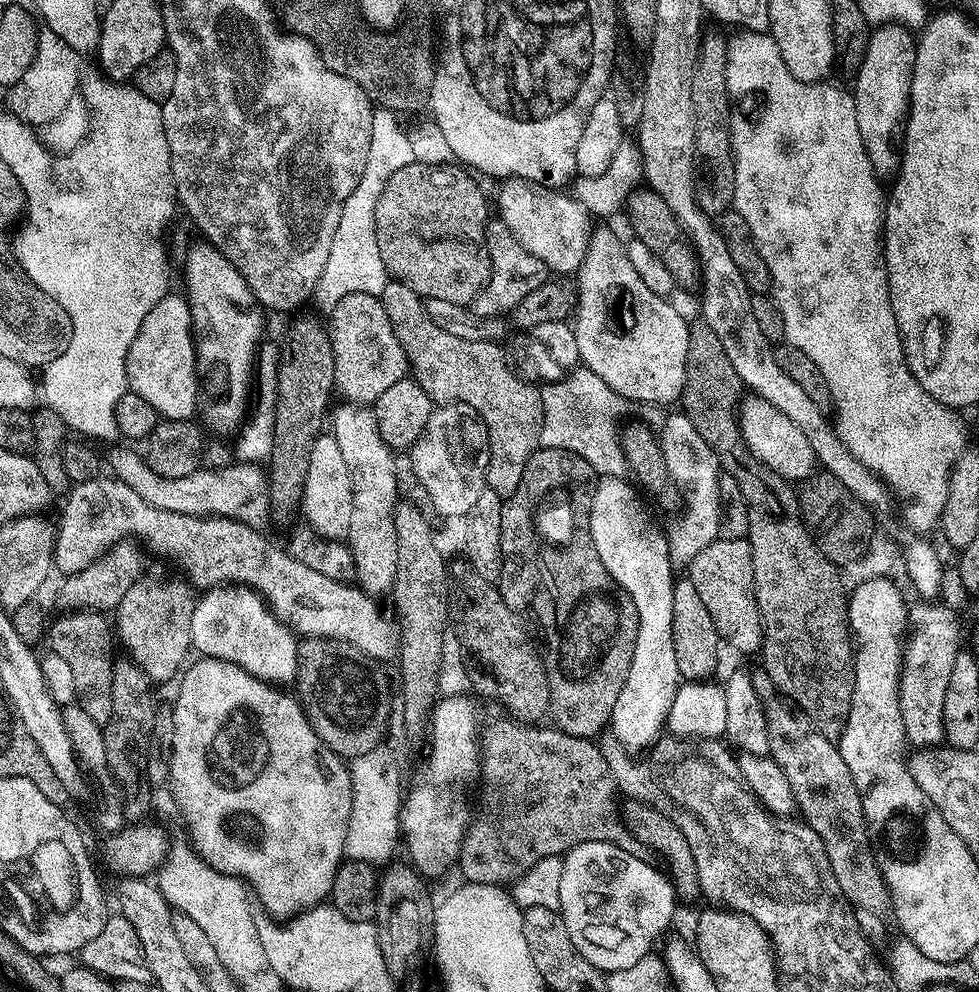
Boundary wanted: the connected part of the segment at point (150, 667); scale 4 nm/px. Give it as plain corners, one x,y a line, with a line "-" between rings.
146,576
136,580
126,590
125,597
114,609
114,632
119,645
121,642
128,650
129,659
147,674
152,683
174,680
181,671
184,658
192,648
190,618
193,616
195,601
187,583
165,583

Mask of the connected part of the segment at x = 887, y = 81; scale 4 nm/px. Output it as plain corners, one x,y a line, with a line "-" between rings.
881,24
873,27
868,37
866,54
862,58
862,66
854,74
858,134
862,136
862,146
865,147
872,169
877,174
888,171
891,173
900,166
900,154
904,147
904,125
908,122
908,109
912,98
912,75
917,43
917,37
909,29
897,24

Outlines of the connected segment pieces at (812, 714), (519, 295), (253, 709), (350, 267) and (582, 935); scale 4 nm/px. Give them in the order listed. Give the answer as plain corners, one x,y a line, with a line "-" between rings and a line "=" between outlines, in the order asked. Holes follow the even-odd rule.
703,322
693,323
688,329
688,349
686,350
686,378
682,411
694,422
694,430
706,438
706,446
714,450
721,469
734,478
742,489
742,498
748,503
747,541
752,551
754,566
754,598
760,607
760,622
764,630
762,671
774,682
777,693
791,698
806,719
833,742
839,741
850,714
852,682
854,679
854,644
850,639
848,622
848,596
840,581
837,565
833,564
814,539
813,533
804,523
799,511
798,492
789,481
783,480
774,470
770,470
746,446
740,433
740,421
734,409
742,398
742,385
718,334
=
498,218
489,219
484,225
484,248
488,252
492,269
484,288
472,299
470,305
471,312
478,318
500,316
503,312
511,313
526,294
550,280
548,267
538,258
534,258
534,254
526,251
518,238
514,238
514,234
510,234
510,230
=
206,656
196,658
196,661
190,664
183,669
179,677
180,689
176,692
176,705
171,709
174,714
174,754
168,775
171,790
180,811
180,819
186,829
187,839
192,849
214,870
243,880
250,889
251,895
261,899
262,906
272,919
277,922
288,922
317,904
325,903
332,895
334,874
340,869
345,859
346,826
350,818
350,802
352,801
348,764
336,753
331,752
322,742
322,738
318,738
318,734
310,726
308,716
304,713
304,708
295,695
283,696
280,693
283,691
279,687
267,684
265,680
254,678
246,670
234,666
234,662
222,662
218,658
-
231,816
249,816
250,819
256,820
257,826
260,827
260,841
257,844
251,844
248,840
235,840
231,830
228,829
228,819
=
390,130
392,132
382,134
380,142
370,138
370,158
366,158
366,170
362,170
362,178
358,186
354,186
354,194
350,194
342,206
342,218
338,218
338,230
334,230
334,242
330,242
330,258
326,258
326,270
322,270
322,278
318,278
314,293
314,304
324,314
331,313
332,307
346,298
346,294
380,297
388,285
390,277
382,262
382,254
378,254
378,234
374,226
374,210
378,206
378,198
382,198
382,190
386,190
386,181
378,176
390,176
390,170
394,174
394,170
402,170
402,166
410,166
417,159
411,135
406,130
-
382,140
390,140
390,144
384,144
=
610,842
576,844
562,859
558,911
582,958
607,974
649,955
678,907
671,879
655,863
642,862

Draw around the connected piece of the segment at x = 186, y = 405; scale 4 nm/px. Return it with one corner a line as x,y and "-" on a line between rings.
169,294
142,318
134,342
126,354
126,378
131,392
154,406
157,417
187,420
198,412
196,342
192,335
188,301
183,295

